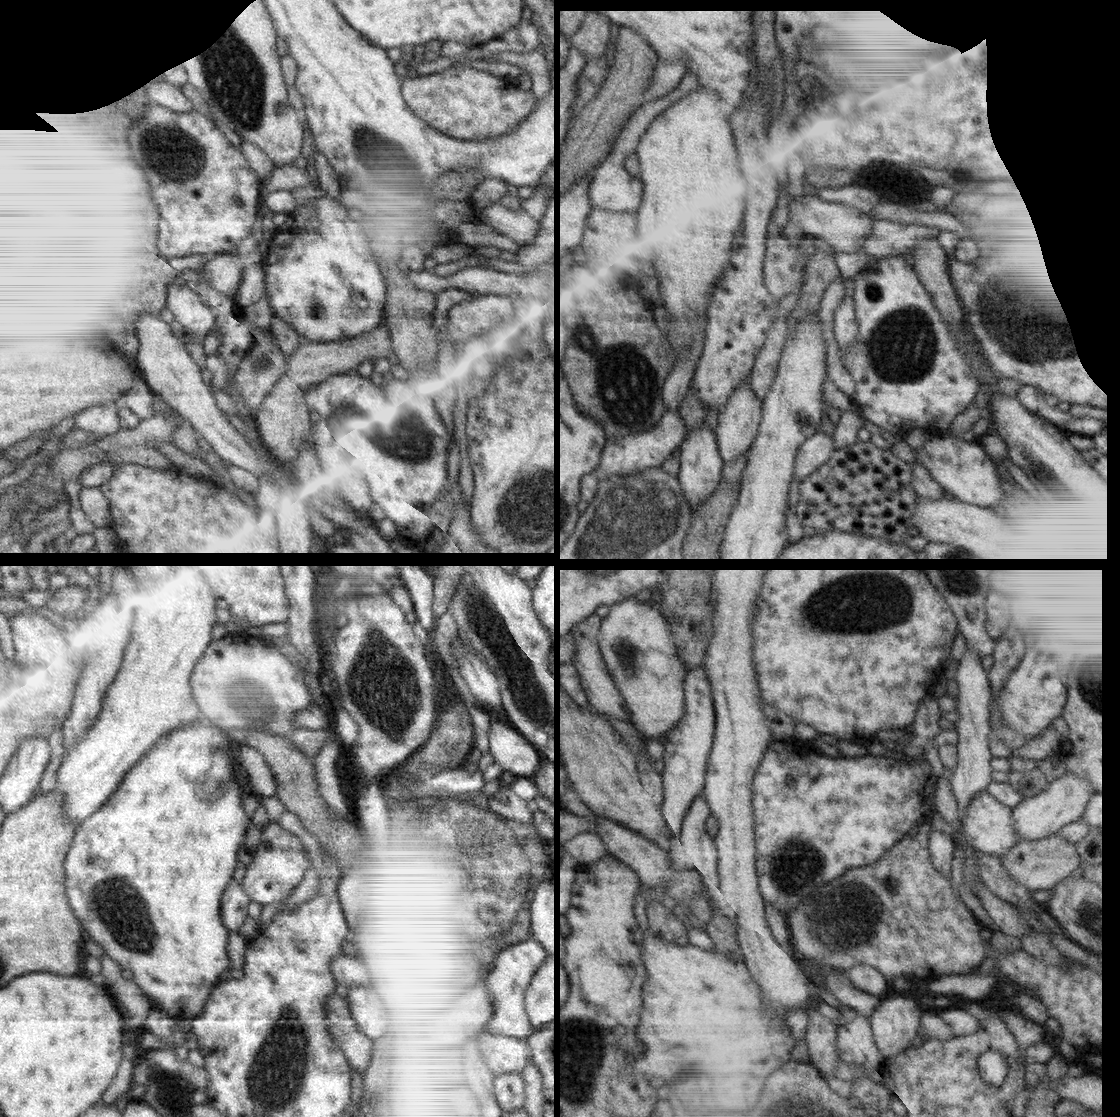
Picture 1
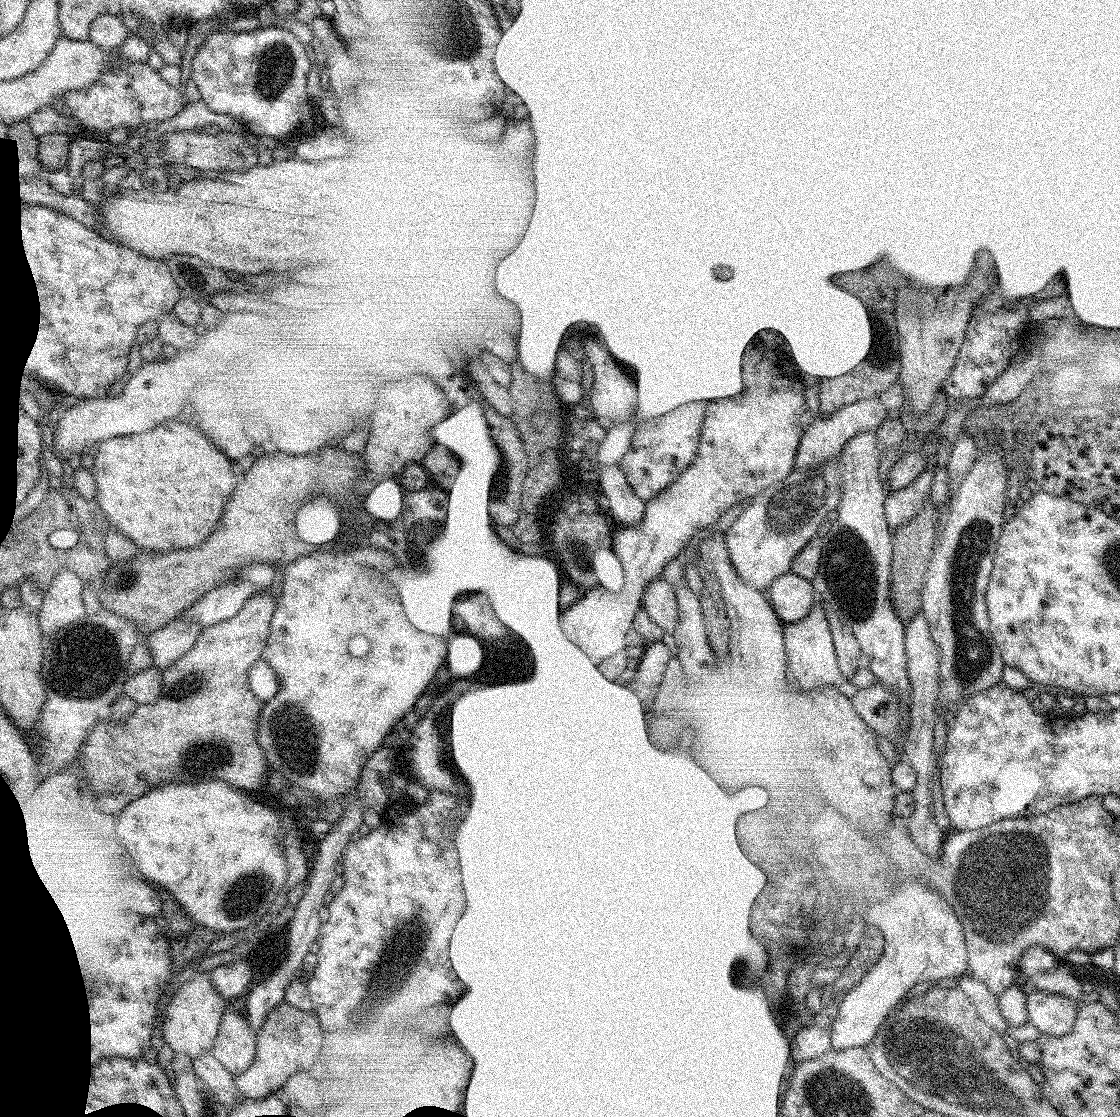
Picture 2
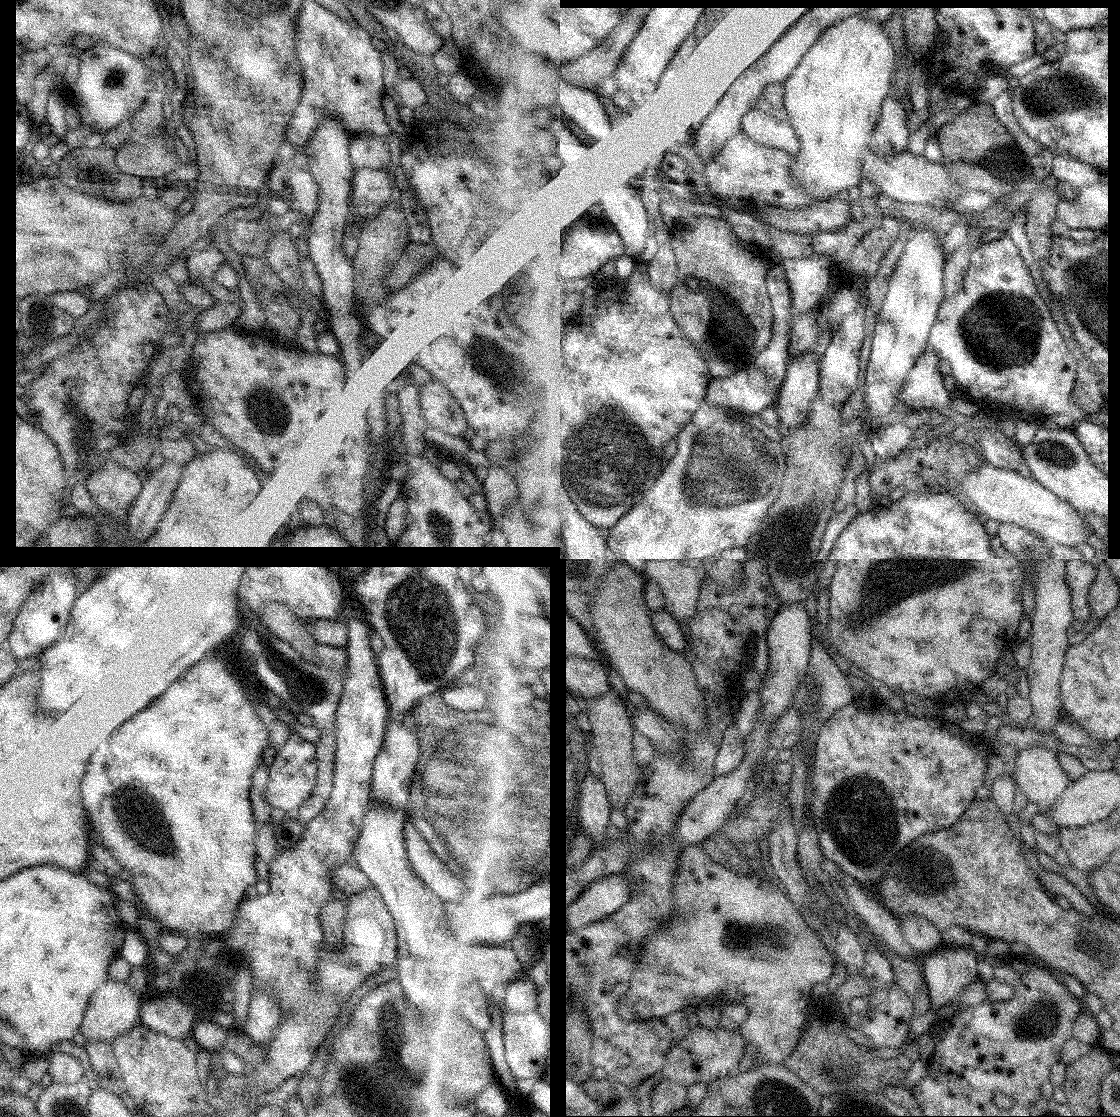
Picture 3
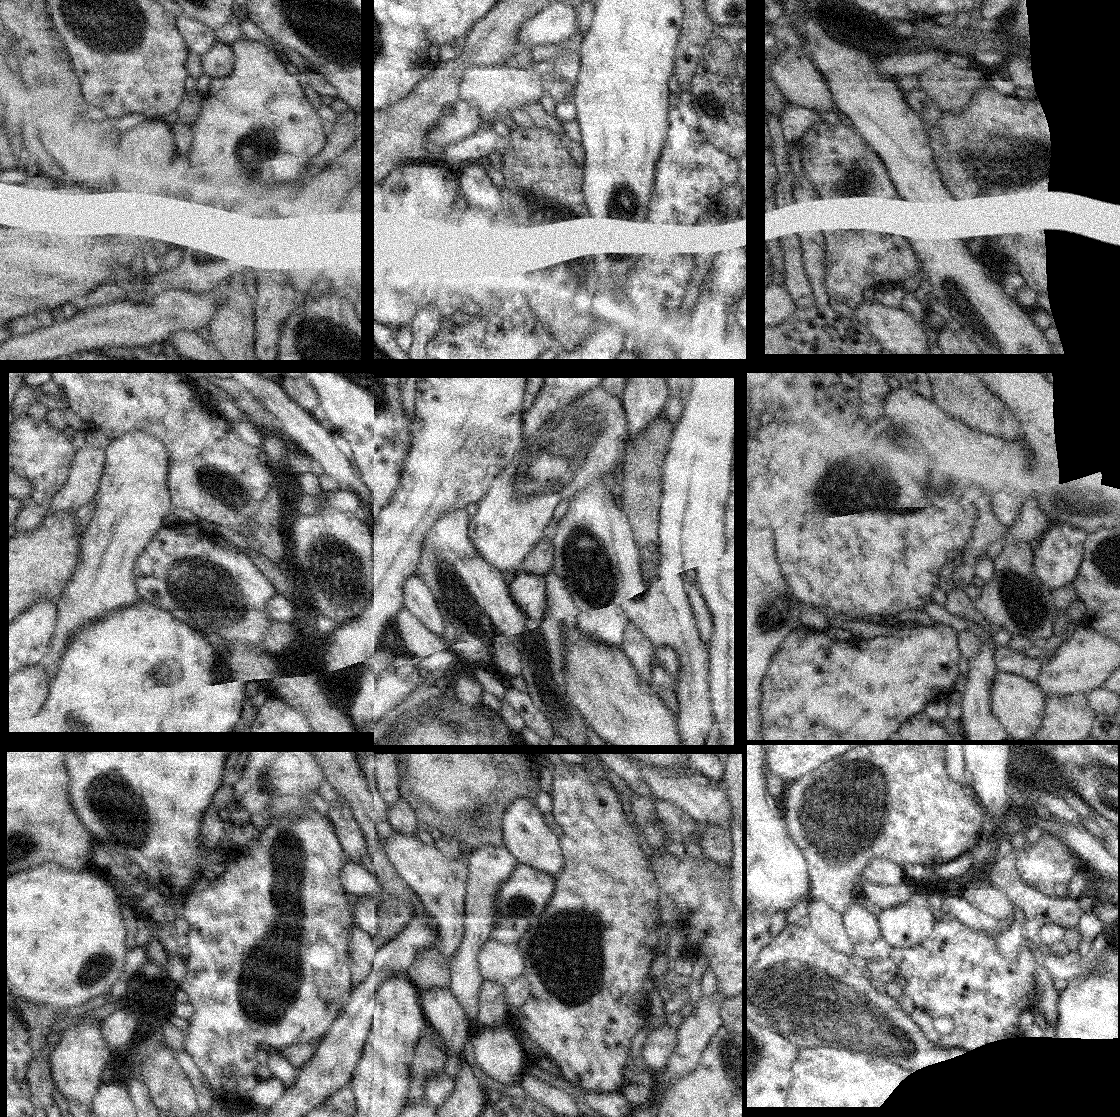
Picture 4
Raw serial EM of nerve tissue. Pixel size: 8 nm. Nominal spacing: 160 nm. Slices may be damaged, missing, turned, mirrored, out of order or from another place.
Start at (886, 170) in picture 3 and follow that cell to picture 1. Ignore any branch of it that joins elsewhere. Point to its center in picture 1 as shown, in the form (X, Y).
(846, 229)

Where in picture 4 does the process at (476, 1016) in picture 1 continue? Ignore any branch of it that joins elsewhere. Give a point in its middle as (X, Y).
(333, 1068)

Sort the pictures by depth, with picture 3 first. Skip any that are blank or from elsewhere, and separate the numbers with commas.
3, 1, 4, 2

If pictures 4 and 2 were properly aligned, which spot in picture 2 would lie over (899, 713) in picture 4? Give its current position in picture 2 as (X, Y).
(1078, 796)

